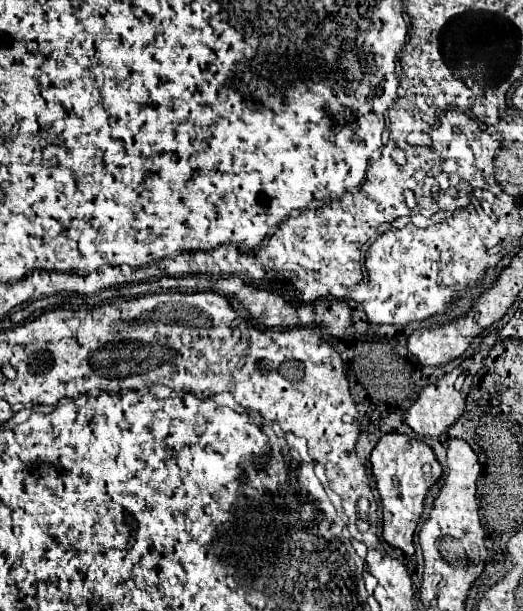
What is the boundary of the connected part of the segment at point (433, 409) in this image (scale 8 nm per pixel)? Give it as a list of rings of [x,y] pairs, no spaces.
[[[443,375],[437,383],[425,387],[419,399],[407,411],[407,425],[419,437],[433,437],[447,433],[453,423],[461,417],[465,407],[467,387],[455,391],[451,385],[451,377]]]

